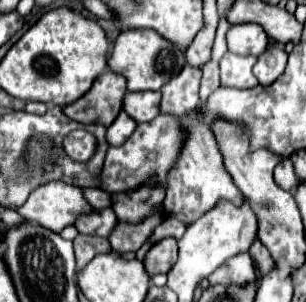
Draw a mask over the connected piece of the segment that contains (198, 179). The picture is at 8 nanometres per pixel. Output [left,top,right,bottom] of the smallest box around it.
[163,126,245,224]

